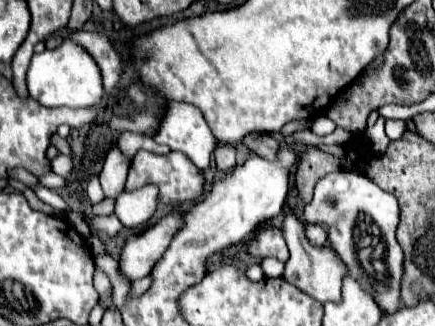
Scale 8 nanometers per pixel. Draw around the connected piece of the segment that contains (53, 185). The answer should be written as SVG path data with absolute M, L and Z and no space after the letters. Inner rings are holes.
M47 173L47 175L39 177L39 183L45 185L45 187L49 187L49 189L61 189L61 187L67 185L67 179L63 179L63 177L55 175L55 173Z

